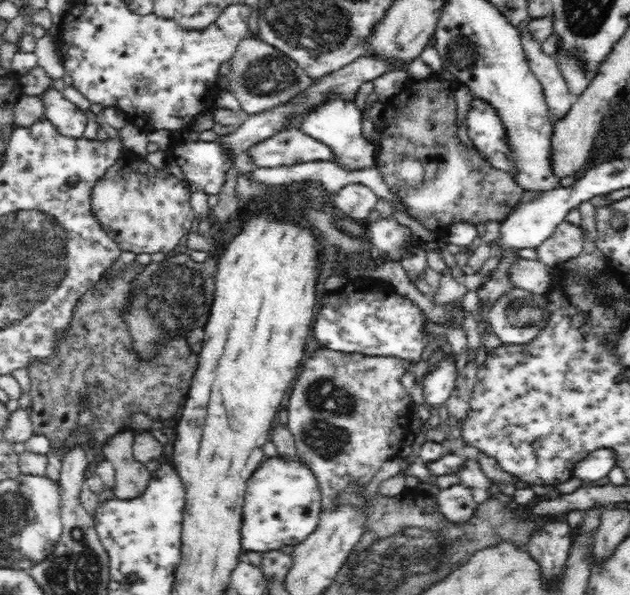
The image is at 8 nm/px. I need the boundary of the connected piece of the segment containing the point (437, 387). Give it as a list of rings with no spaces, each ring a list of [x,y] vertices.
[[[453,354],[446,355],[435,370],[424,375],[421,388],[426,402],[437,408],[444,405],[454,390],[457,376],[455,357]]]

